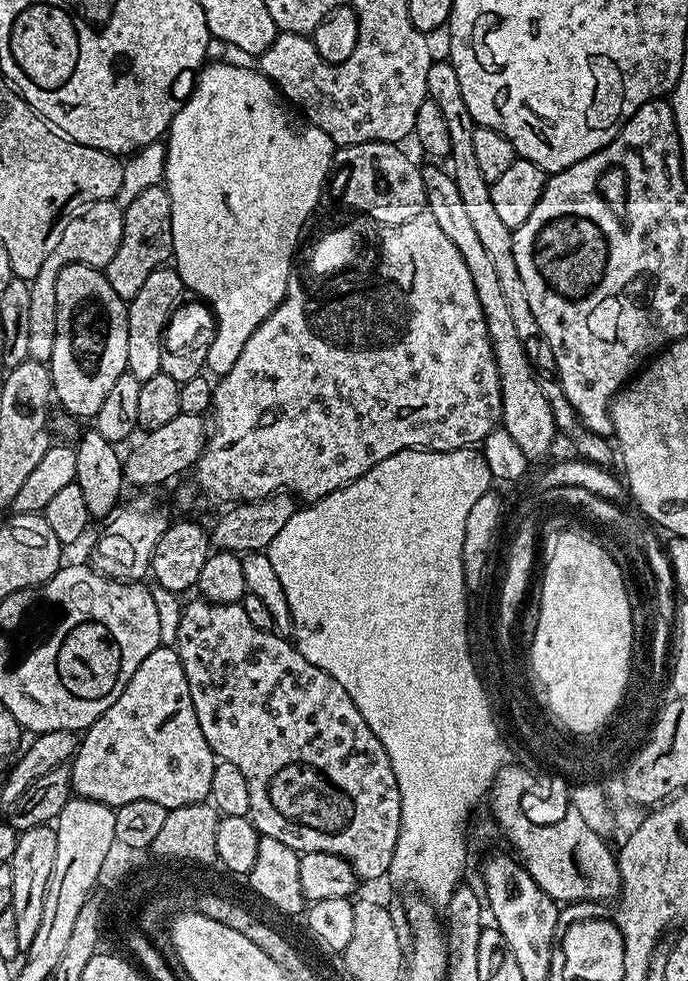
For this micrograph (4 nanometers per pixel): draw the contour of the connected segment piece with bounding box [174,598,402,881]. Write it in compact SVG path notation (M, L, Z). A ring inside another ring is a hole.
M195 598L183 605L178 622L178 634L176 635L175 649L180 655L182 666L186 670L186 682L190 686L190 702L194 714L198 714L198 726L202 726L202 738L211 746L219 759L226 762L234 762L238 770L242 770L246 783L250 785L250 810L248 816L252 825L261 836L278 838L278 842L286 842L295 852L325 852L340 856L352 869L357 877L364 880L383 881L388 875L388 867L391 858L394 857L395 843L399 836L399 820L402 818L402 798L399 796L398 779L391 769L390 758L350 698L346 690L338 681L326 675L321 668L314 666L314 662L306 662L306 658L296 648L291 639L277 634L275 631L267 632L254 622L246 614L243 603L239 604L215 604L203 598Z

